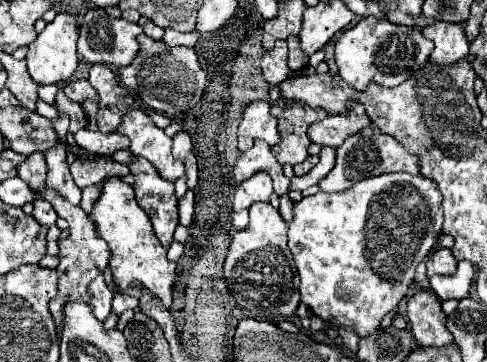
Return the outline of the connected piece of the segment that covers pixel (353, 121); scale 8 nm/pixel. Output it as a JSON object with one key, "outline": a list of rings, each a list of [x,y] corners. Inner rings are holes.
{"outline":[[[348,100],[346,104],[348,104],[348,112],[328,114],[324,120],[314,122],[308,128],[308,136],[312,138],[312,142],[338,148],[348,136],[370,124],[362,104],[356,104],[356,100]]]}

